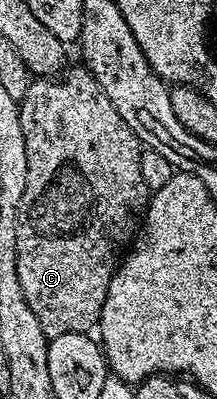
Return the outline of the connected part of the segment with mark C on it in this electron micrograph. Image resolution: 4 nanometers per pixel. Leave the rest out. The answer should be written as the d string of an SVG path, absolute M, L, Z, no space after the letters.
M83 65L71 67L60 77L34 78L30 82L27 93L19 101L19 125L23 129L23 145L27 153L27 181L23 189L23 197L17 206L17 272L19 285L23 287L23 297L27 297L27 305L31 305L31 313L35 313L45 338L50 341L55 337L63 337L67 333L89 333L92 332L92 327L94 330L98 326L109 283L113 280L113 274L116 273L119 260L123 255L121 246L124 245L125 239L132 240L138 234L139 220L144 216L145 208L151 198L150 189L145 183L145 175L139 173L143 145L135 137L127 121L119 117L115 105L111 105L107 93L103 93L99 81L95 81L92 73Z

